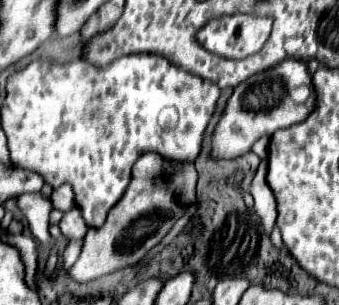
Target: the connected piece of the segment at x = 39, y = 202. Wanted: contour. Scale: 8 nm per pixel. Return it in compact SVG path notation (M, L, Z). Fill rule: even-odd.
M26 194L26 196L18 196L16 204L22 210L22 214L26 216L34 238L38 242L48 242L50 240L50 234L48 234L50 212L54 210L50 198L42 194Z

